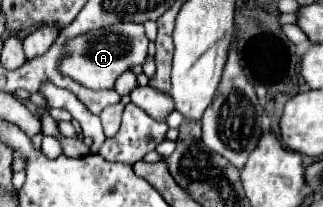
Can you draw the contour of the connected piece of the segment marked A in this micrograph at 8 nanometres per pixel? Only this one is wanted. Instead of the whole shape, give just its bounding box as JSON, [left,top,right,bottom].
[59,22,147,90]

